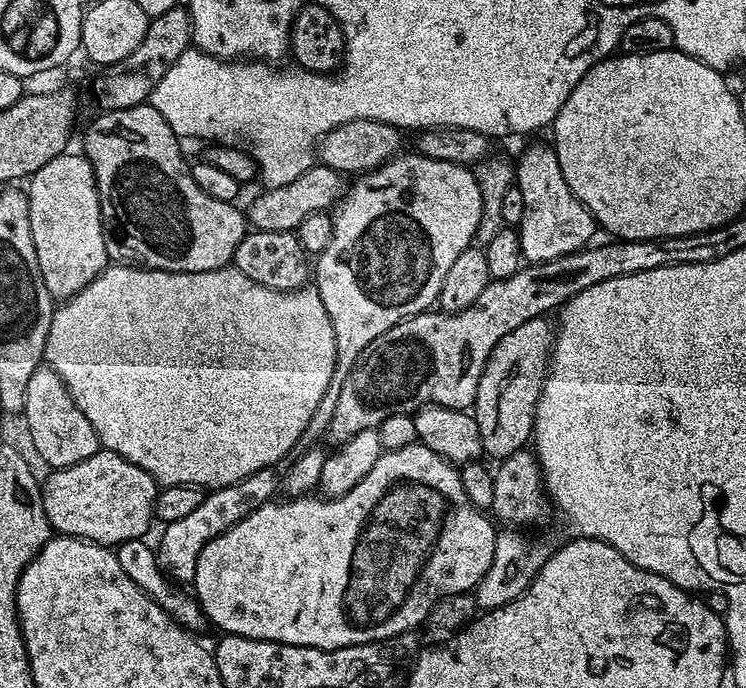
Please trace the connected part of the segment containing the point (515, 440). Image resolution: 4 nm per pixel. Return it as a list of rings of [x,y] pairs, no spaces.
[[[535,316],[515,330],[510,330],[498,346],[490,354],[486,366],[482,370],[482,378],[478,378],[478,394],[474,405],[474,415],[478,422],[478,434],[482,434],[484,456],[493,456],[496,462],[504,460],[510,454],[525,451],[526,445],[532,440],[532,427],[536,417],[536,407],[540,392],[544,388],[544,379],[550,371],[550,361],[554,347],[554,324],[548,316]]]

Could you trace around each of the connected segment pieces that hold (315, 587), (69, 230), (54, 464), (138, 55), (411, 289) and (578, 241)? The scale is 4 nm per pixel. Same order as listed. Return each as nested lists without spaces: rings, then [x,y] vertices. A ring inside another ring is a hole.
[[[417,442],[410,446],[384,451],[378,462],[374,462],[374,470],[370,470],[370,474],[366,474],[366,478],[362,478],[362,482],[358,482],[358,486],[354,486],[354,490],[346,494],[331,498],[309,494],[273,499],[267,504],[258,506],[258,510],[242,518],[242,522],[230,526],[230,530],[206,542],[202,546],[202,554],[198,554],[194,599],[203,610],[209,625],[221,628],[219,630],[221,633],[245,636],[251,640],[269,640],[279,644],[310,646],[322,650],[389,640],[392,636],[419,629],[421,627],[419,624],[429,619],[432,608],[448,595],[471,593],[475,589],[494,558],[497,531],[497,525],[481,509],[475,508],[470,498],[466,498],[466,490],[462,490],[459,467]]]
[[[65,154],[54,157],[50,162],[46,162],[46,166],[42,166],[42,170],[38,170],[27,181],[26,195],[28,197],[28,209],[30,210],[30,234],[34,238],[34,254],[38,254],[38,270],[42,274],[42,282],[46,282],[46,290],[52,295],[53,301],[63,302],[77,296],[82,289],[90,282],[94,282],[94,278],[98,278],[105,268],[109,267],[110,261],[108,251],[104,245],[106,239],[106,226],[100,217],[100,199],[98,198],[98,190],[96,189],[96,179],[94,178],[94,170],[90,166],[90,162],[83,154]]]
[[[41,366],[30,377],[30,383],[26,386],[23,412],[27,421],[30,422],[35,449],[46,458],[53,470],[69,468],[78,462],[86,462],[86,458],[101,451],[102,445],[94,426],[90,426],[86,414],[78,410],[74,398],[70,398],[70,390],[66,390],[66,382],[58,378],[53,368]]]
[[[181,6],[166,10],[166,14],[158,14],[148,21],[146,38],[142,38],[142,46],[117,64],[109,64],[103,69],[104,72],[92,84],[92,92],[101,105],[101,109],[113,112],[123,108],[133,108],[145,103],[151,97],[154,86],[162,82],[162,74],[178,62],[178,57],[188,48],[193,47],[192,23],[187,7]]]
[[[397,154],[381,168],[357,175],[353,179],[356,181],[347,185],[331,213],[333,234],[326,248],[315,257],[314,287],[334,326],[336,365],[330,386],[326,386],[326,394],[322,394],[318,410],[314,410],[314,418],[306,422],[306,430],[302,430],[298,442],[287,454],[288,464],[298,462],[306,450],[317,447],[327,437],[330,418],[334,418],[334,410],[338,406],[338,394],[342,394],[342,385],[346,378],[350,378],[350,370],[356,365],[362,350],[366,350],[378,334],[386,334],[386,330],[398,322],[429,311],[439,301],[442,281],[454,258],[458,258],[462,250],[473,247],[482,218],[482,193],[476,172],[463,164],[438,162],[419,154],[404,155]]]
[[[545,142],[545,144],[532,144],[528,149],[525,150],[524,153],[520,156],[520,161],[515,161],[514,164],[515,169],[515,187],[518,187],[522,190],[522,206],[524,209],[522,210],[522,222],[518,226],[518,231],[520,235],[520,244],[521,244],[521,254],[523,259],[527,261],[529,265],[535,266],[538,264],[545,264],[546,262],[550,262],[554,258],[562,258],[566,254],[570,254],[571,252],[579,252],[581,248],[589,247],[593,243],[592,235],[595,232],[598,232],[598,225],[596,219],[592,217],[590,214],[590,210],[585,206],[585,204],[580,201],[576,195],[570,190],[570,186],[566,182],[566,178],[562,178],[562,166],[558,166],[558,158],[556,157],[555,147],[551,143]]]

